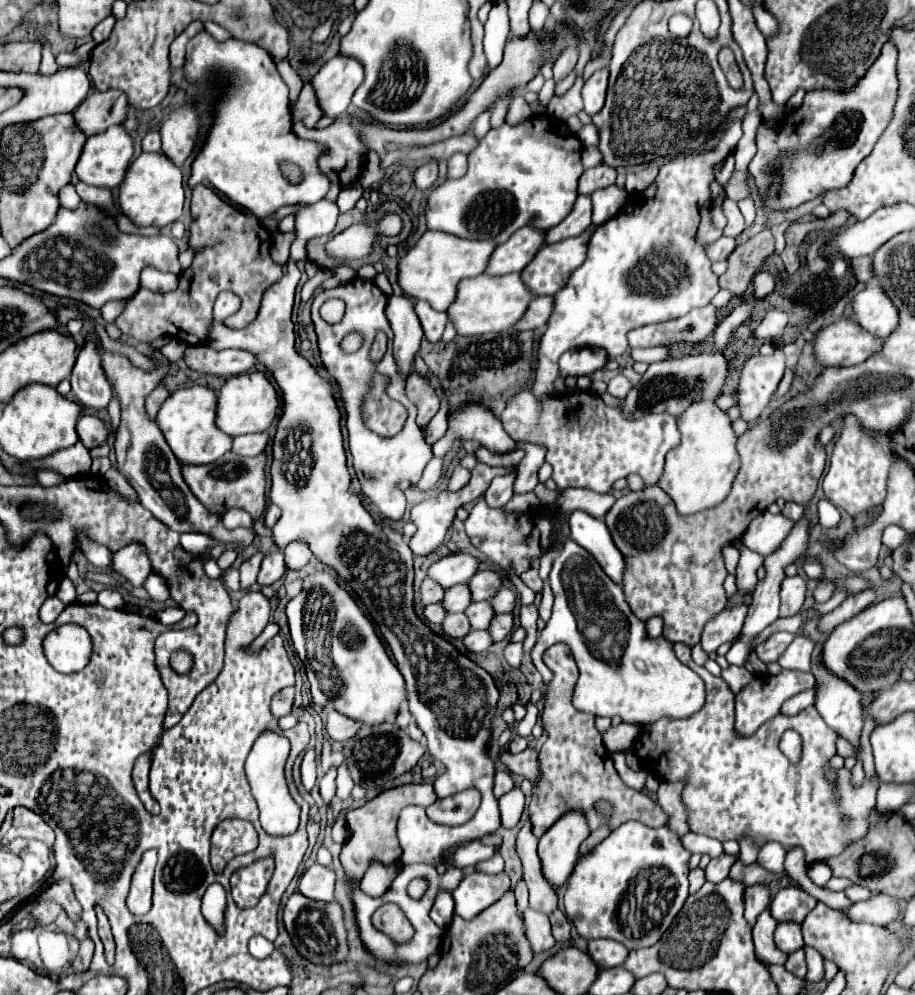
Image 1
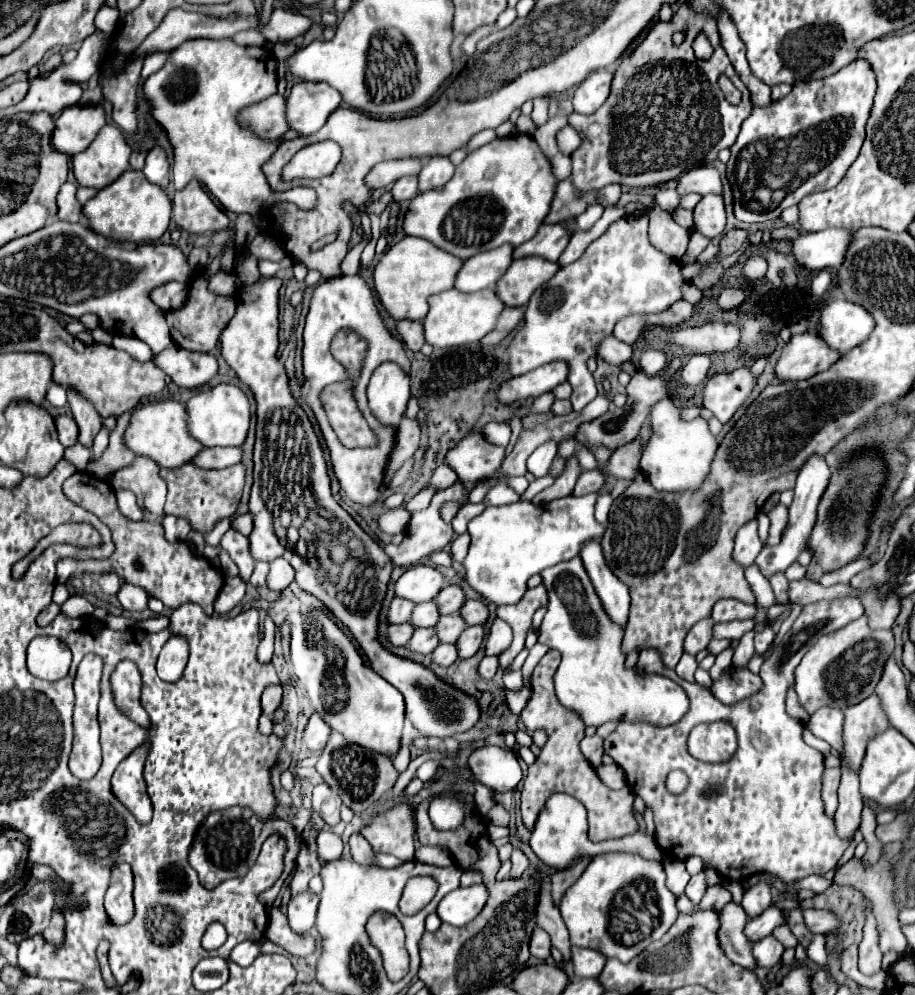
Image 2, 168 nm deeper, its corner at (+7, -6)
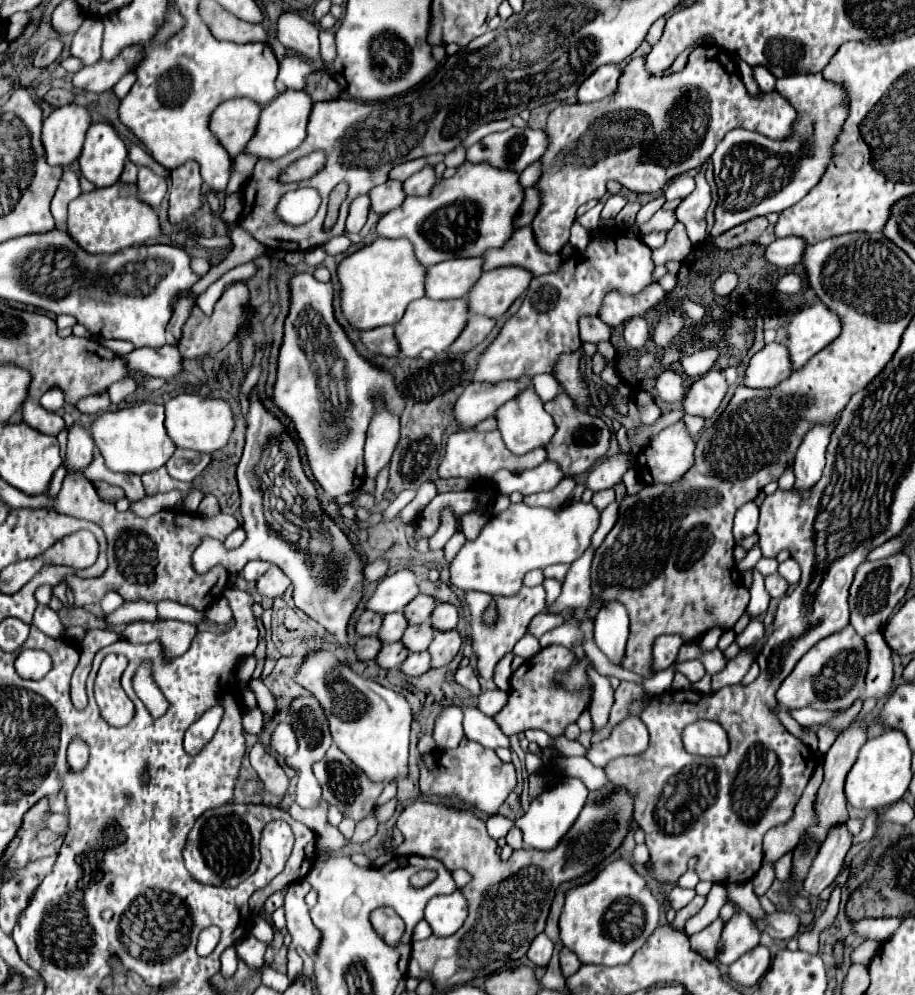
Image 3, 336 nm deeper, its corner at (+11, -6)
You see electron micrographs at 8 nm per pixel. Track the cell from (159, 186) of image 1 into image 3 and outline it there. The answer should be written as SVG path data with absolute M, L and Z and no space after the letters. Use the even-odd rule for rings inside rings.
M120 182L110 188L96 188L88 194L80 194L68 204L66 232L88 254L116 254L130 246L140 246L146 240L158 238L160 224L152 208L146 208L136 200L136 186L122 186Z

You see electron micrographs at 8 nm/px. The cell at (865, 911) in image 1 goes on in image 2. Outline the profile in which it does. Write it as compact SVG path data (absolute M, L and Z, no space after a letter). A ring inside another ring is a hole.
M804 910L804 922L814 934L830 934L840 930L840 920L832 910Z

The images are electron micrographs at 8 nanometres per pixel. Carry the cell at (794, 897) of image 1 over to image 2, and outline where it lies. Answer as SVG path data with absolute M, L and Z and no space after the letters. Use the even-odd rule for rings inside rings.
M770 906L770 908L766 908L758 918L750 920L750 922L746 924L744 932L746 932L748 940L758 942L758 940L770 936L778 926L784 926L784 924L788 924L784 910L782 910L782 908L776 908L776 906Z

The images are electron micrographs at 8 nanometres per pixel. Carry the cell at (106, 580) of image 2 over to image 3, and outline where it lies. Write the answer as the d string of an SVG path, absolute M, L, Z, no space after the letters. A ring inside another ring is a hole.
M108 592L108 596L104 596L104 600L100 602L102 604L102 610L104 610L104 614L110 614L110 612L114 612L116 608L120 608L122 604L124 604L124 600L122 600L122 596L120 594L116 594L116 592Z

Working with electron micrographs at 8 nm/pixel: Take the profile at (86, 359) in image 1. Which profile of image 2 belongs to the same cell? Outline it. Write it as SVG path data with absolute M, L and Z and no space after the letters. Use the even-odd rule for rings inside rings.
M66 388L68 392L68 404L72 408L72 416L80 428L80 444L92 446L94 436L102 428L102 418L98 416L92 402L84 400L82 394L78 394L74 388Z

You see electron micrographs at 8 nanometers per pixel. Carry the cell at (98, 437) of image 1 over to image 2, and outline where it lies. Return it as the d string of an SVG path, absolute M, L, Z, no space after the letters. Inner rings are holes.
M56 416L56 428L62 446L78 444L78 424L72 416Z

